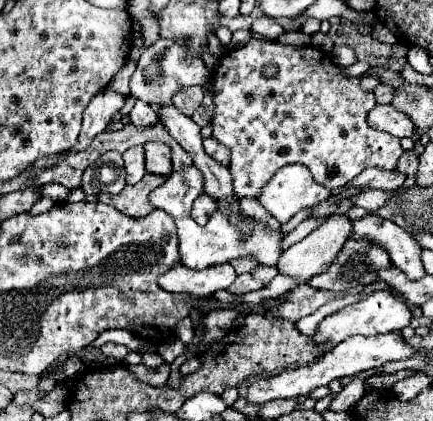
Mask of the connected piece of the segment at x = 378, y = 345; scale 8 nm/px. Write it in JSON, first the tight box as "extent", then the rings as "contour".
{"extent":[249,333,415,403],"contour":[[[385,333],[385,335],[375,335],[375,337],[349,337],[347,341],[341,341],[331,353],[325,357],[317,359],[313,365],[307,367],[295,367],[271,377],[257,377],[249,385],[249,403],[267,403],[273,399],[287,399],[303,393],[311,393],[313,389],[321,385],[329,385],[337,377],[357,377],[359,373],[367,369],[381,367],[389,361],[399,361],[399,359],[409,359],[413,357],[415,351],[411,345],[407,345],[401,337],[401,333]]]}

